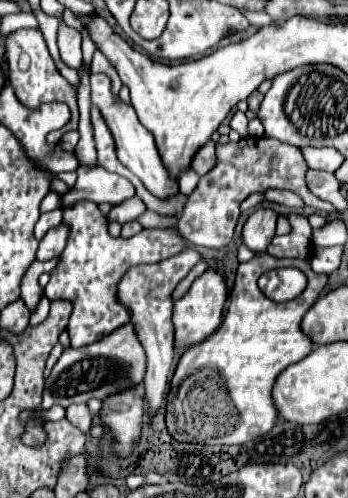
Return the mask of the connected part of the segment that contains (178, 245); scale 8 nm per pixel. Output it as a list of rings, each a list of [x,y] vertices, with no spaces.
[[[80,202],[68,210],[64,210],[64,222],[70,224],[70,238],[60,256],[60,264],[50,274],[50,282],[46,286],[46,296],[50,300],[70,300],[72,316],[68,322],[68,334],[72,348],[88,346],[116,328],[124,326],[130,316],[126,308],[116,300],[116,284],[124,276],[124,272],[142,262],[160,262],[170,256],[182,252],[184,240],[178,230],[142,230],[132,238],[112,238],[108,234],[108,224],[100,208],[92,202]]]

